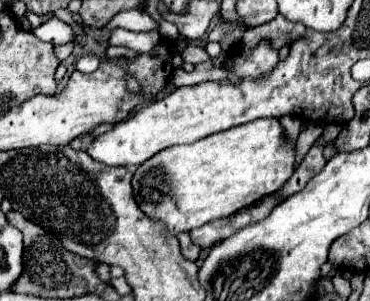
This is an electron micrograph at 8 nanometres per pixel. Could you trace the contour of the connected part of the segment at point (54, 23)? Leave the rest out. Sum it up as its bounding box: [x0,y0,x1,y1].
[33,18,73,44]

